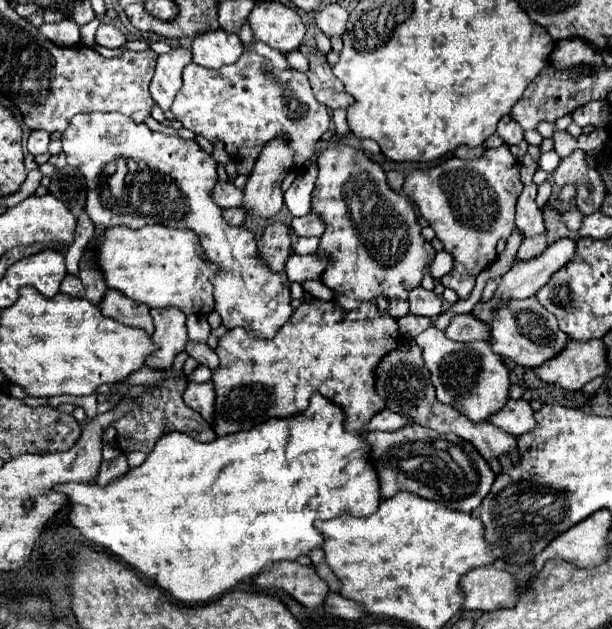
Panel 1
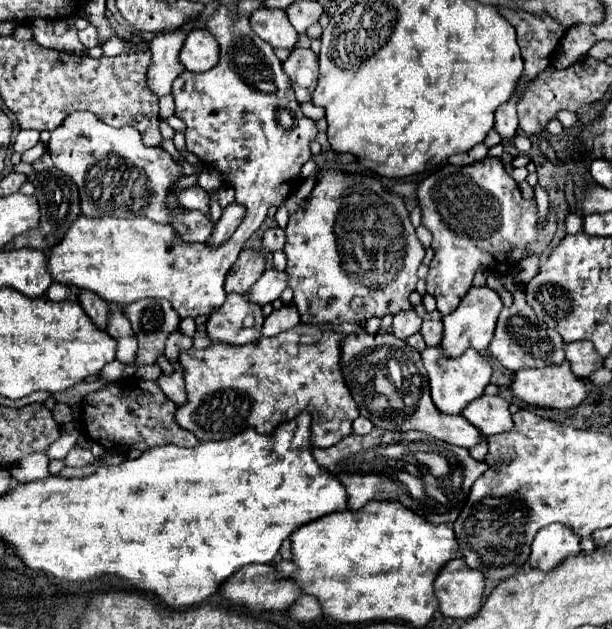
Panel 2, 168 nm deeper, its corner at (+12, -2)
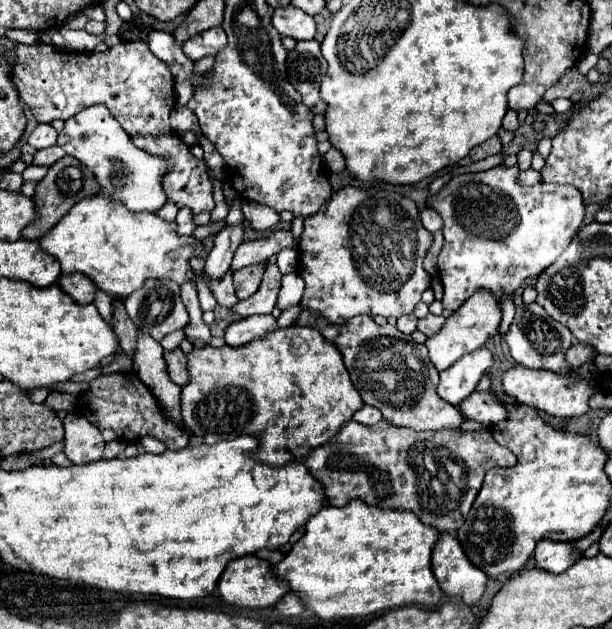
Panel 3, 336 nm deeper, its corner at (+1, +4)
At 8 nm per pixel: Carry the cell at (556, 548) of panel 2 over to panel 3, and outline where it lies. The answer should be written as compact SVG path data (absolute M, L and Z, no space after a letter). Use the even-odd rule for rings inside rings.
M543 538L535 548L535 566L547 572L565 572L575 560L579 560L581 552L575 548L573 542L555 542Z

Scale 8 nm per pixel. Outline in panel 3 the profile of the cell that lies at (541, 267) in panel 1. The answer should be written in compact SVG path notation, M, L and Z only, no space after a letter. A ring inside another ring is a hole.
M477 290L473 296L469 296L459 310L455 310L443 324L443 328L439 330L439 334L431 336L427 340L427 348L429 348L429 358L435 364L435 368L441 372L445 368L449 368L453 362L457 362L463 354L469 354L477 348L481 348L489 338L493 338L495 334L499 334L499 326L501 326L501 306L499 306L499 298L491 292L491 290Z

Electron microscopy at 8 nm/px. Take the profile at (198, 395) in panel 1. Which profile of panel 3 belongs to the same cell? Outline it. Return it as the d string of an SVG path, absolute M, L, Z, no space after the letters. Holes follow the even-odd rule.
M175 348L173 352L165 352L165 362L167 362L169 378L177 386L187 386L187 382L189 382L189 370L187 370L187 358L181 352L181 348Z

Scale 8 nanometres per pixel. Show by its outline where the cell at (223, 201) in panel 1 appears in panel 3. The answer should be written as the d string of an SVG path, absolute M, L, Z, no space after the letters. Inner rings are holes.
M177 134L133 136L133 142L135 142L135 146L139 146L143 150L149 150L151 154L161 154L161 156L169 156L171 158L173 166L171 166L171 170L163 178L163 188L165 188L165 194L169 196L169 200L173 200L179 208L189 206L193 210L193 214L211 212L215 208L215 202L213 202L213 182L209 180L205 162L203 160L197 160L189 152L189 146Z

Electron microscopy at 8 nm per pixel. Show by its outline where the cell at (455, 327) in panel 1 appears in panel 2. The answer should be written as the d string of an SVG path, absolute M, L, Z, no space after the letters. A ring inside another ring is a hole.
M426 316L420 328L420 334L428 346L438 346L442 342L442 320Z

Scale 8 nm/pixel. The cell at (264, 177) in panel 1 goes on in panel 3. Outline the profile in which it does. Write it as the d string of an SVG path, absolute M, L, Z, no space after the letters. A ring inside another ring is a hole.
M237 224L237 226L225 226L221 232L215 234L213 250L205 260L207 274L211 274L213 278L219 278L229 270L233 254L243 242L243 234L245 234L243 230L245 230L243 224Z

